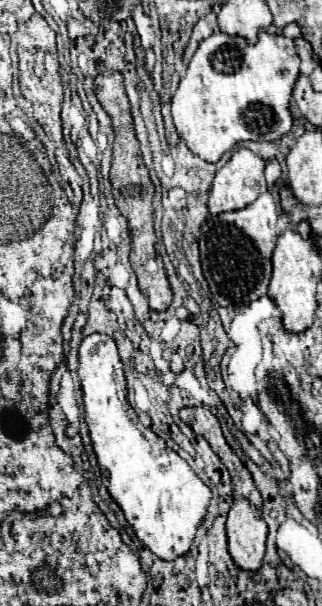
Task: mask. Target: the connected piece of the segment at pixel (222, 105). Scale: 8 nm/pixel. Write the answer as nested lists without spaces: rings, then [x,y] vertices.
[[[263,31],[255,45],[227,33],[203,39],[173,95],[171,113],[177,133],[195,155],[211,163],[239,141],[279,141],[293,125],[289,101],[299,65],[293,39],[283,35]]]

